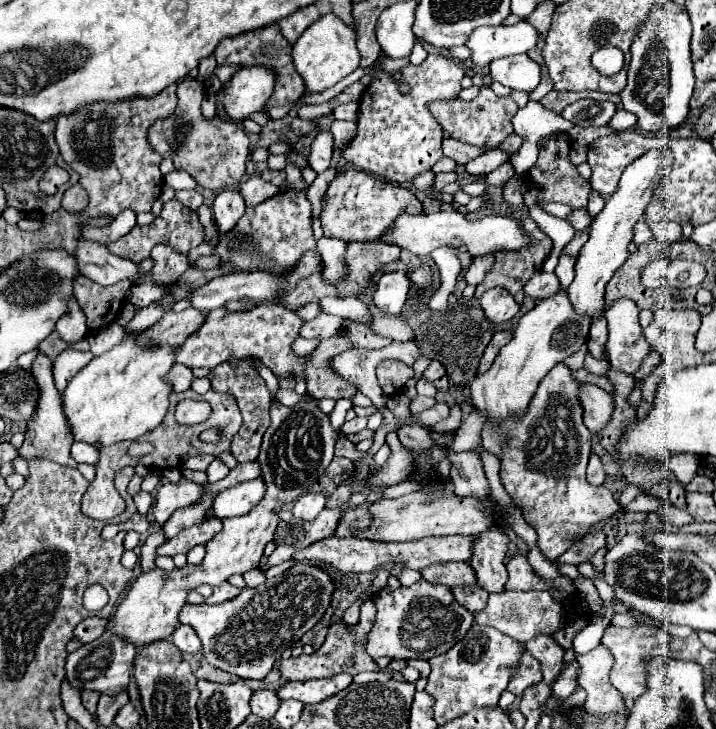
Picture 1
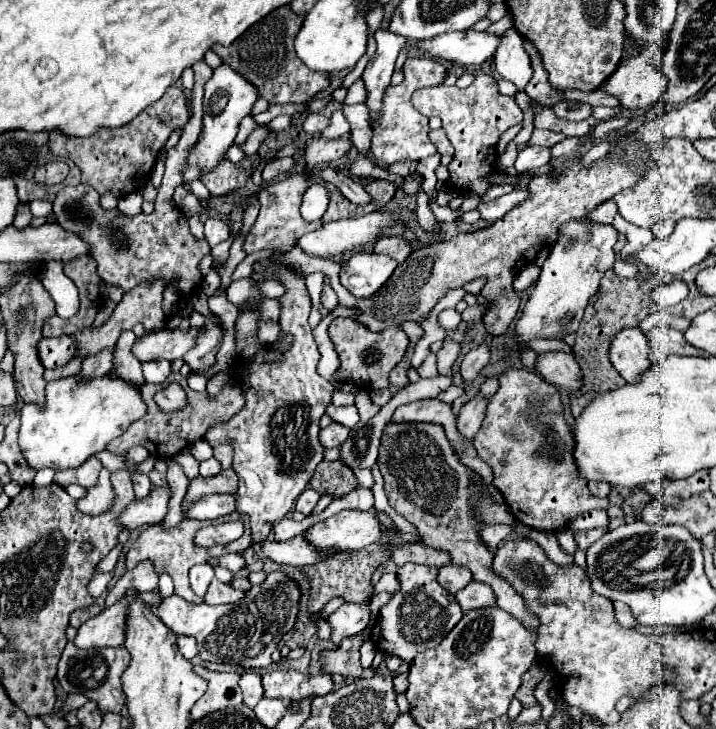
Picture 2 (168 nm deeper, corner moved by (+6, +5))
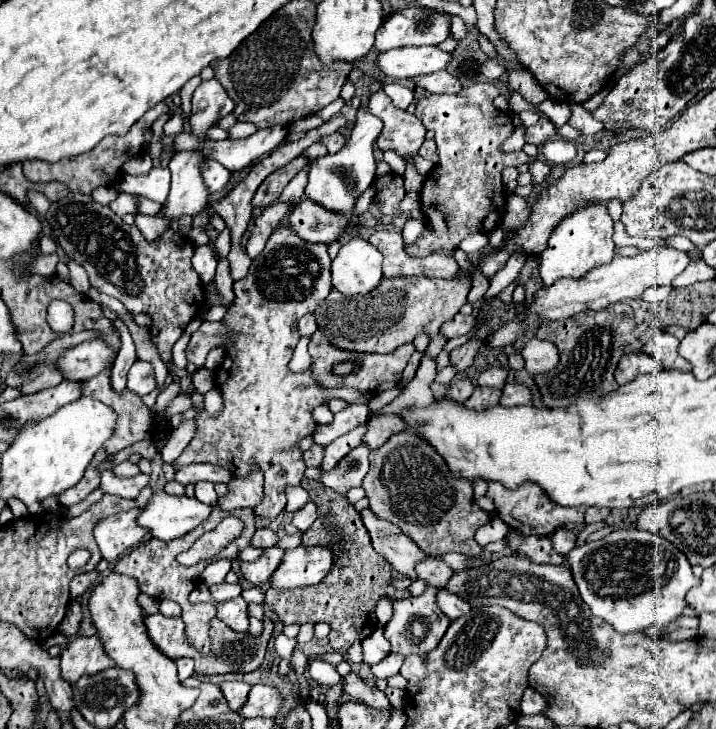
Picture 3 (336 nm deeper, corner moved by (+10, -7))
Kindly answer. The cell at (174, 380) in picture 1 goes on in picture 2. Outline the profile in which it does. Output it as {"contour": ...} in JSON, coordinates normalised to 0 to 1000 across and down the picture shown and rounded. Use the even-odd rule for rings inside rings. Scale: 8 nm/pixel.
{"contour":[[[235,494],[201,497],[198,508],[201,508],[204,524],[209,524],[209,527],[226,527],[240,513],[240,497],[235,497]]]}

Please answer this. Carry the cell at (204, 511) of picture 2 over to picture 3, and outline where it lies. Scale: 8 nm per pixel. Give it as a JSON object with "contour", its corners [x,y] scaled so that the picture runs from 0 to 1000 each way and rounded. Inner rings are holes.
{"contour":[[[215,675],[207,691],[193,708],[193,719],[209,730],[212,738],[226,743],[257,735],[274,724],[288,705],[293,705],[291,691],[277,689],[263,680],[237,680],[232,675]]]}

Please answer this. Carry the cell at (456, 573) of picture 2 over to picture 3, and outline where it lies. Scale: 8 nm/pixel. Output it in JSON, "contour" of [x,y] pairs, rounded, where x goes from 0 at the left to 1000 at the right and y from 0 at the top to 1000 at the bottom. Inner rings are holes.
{"contour":[[[598,763],[581,774],[581,790],[595,796],[606,807],[620,807],[631,787],[634,787],[631,779],[626,779],[623,771],[617,771],[615,765],[606,765],[606,763]]]}

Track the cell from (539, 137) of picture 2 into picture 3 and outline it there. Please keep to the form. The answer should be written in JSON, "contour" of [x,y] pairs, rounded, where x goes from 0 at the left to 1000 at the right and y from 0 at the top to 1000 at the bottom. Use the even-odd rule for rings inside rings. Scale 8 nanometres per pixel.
{"contour":[[[662,115],[645,121],[640,129],[598,129],[581,143],[581,159],[595,178],[606,178],[612,222],[598,236],[587,261],[595,316],[578,335],[564,337],[573,351],[598,351],[603,346],[634,351],[640,335],[654,321],[684,321],[701,305],[707,283],[701,233],[707,228],[726,228],[750,219],[750,214],[739,214],[730,206],[714,210],[698,206],[701,195],[718,181],[718,170],[707,154],[696,154],[687,145],[690,132],[696,129],[690,115]]]}

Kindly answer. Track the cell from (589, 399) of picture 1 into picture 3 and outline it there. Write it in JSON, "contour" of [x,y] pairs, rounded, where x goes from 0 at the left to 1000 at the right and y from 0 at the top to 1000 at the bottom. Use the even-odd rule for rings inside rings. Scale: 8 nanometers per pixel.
{"contour":[[[737,466],[729,477],[729,488],[735,494],[735,508],[743,516],[751,510],[765,510],[768,505],[774,505],[774,499],[779,499],[779,480],[765,466]]]}

